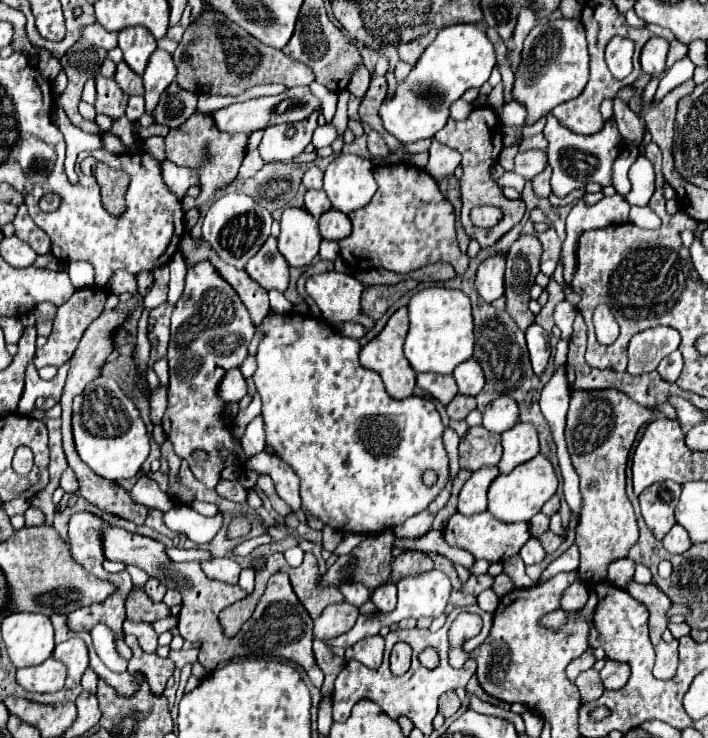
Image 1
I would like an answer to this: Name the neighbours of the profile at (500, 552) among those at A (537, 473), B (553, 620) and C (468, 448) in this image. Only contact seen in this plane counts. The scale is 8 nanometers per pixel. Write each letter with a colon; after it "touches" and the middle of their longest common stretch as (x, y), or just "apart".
A: touches (503, 520)
B: apart
C: apart

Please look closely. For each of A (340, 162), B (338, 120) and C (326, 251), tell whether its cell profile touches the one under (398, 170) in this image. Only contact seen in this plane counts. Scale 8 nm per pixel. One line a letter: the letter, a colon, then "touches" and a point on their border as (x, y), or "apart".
A: touches (372, 197)
B: apart
C: touches (339, 248)

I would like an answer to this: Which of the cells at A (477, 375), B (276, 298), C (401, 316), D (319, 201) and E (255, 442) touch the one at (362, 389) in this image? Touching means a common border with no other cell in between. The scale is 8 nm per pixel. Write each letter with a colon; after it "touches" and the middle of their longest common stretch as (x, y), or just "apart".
A: apart
B: touches (281, 312)
C: touches (381, 379)
D: apart
E: touches (264, 429)

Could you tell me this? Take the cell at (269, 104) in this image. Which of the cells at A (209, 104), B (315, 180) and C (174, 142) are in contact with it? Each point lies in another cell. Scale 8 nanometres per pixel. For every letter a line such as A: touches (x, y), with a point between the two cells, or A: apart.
A: touches (220, 108)
B: apart
C: touches (225, 130)

